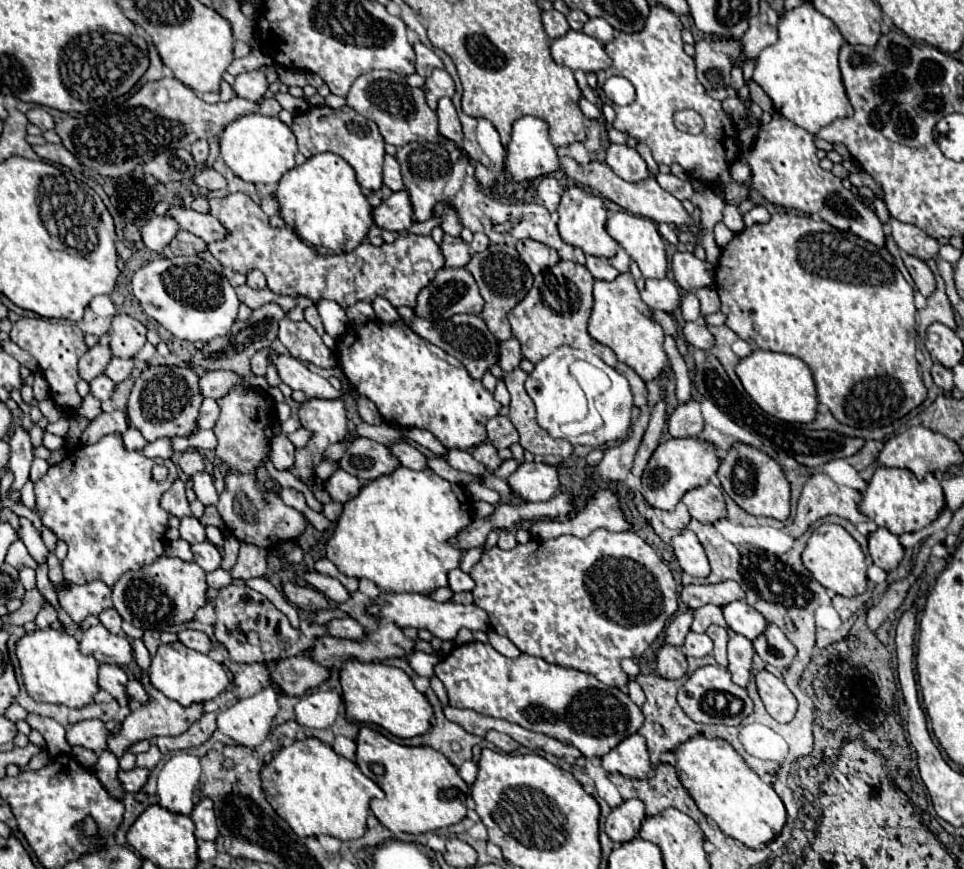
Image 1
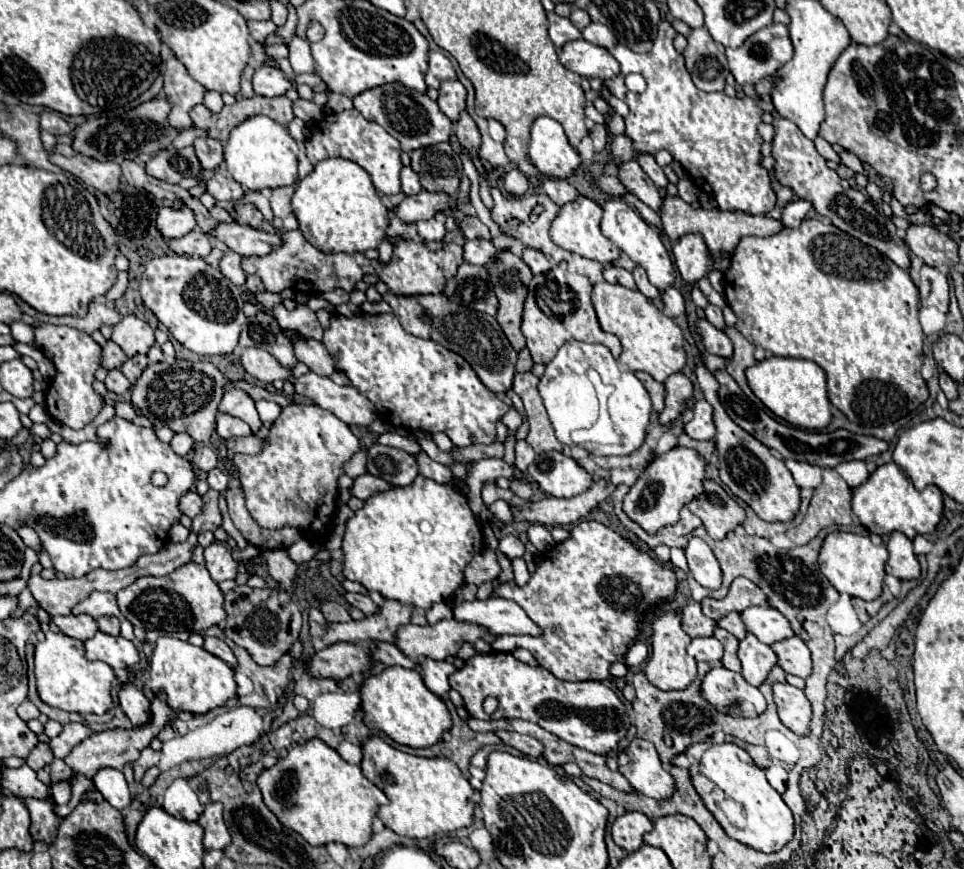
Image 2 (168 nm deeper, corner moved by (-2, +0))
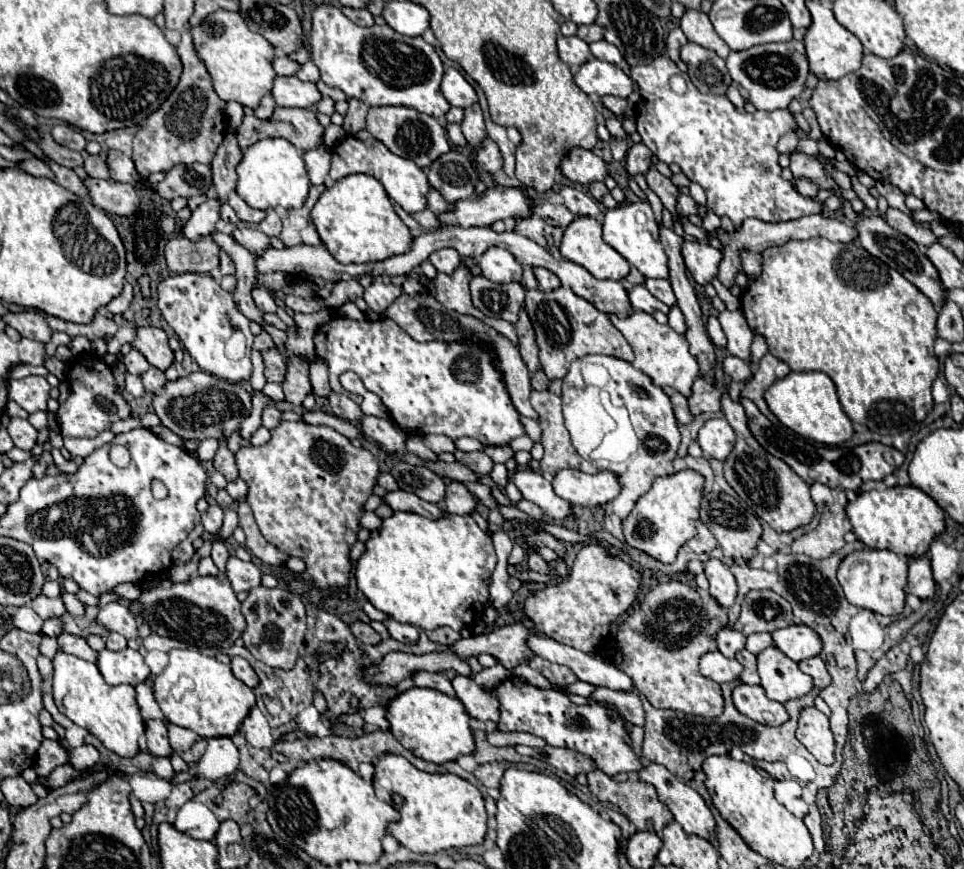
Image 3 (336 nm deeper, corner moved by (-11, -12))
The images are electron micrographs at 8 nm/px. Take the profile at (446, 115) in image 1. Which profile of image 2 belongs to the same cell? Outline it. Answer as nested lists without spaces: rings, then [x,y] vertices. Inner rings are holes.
[[[468,112],[460,114],[460,120],[456,122],[456,136],[460,140],[460,144],[466,148],[466,150],[478,150],[480,144],[482,144],[482,136],[478,132],[478,126],[476,122],[470,118]]]

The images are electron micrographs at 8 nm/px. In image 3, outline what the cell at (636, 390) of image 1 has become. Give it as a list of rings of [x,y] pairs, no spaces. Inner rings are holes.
[[[663,388],[665,394],[669,394],[671,402],[673,402],[673,412],[675,412],[675,418],[679,424],[689,424],[693,420],[693,414],[689,412],[689,406],[687,406],[687,398],[683,394],[679,394],[677,390],[673,388]]]

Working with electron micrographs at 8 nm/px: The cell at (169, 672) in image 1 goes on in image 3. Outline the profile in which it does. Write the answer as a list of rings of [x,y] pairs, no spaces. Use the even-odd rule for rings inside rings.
[[[194,647],[169,652],[167,668],[153,680],[153,694],[163,716],[171,724],[193,730],[201,738],[233,736],[255,704],[253,690],[237,680],[227,664],[201,654]]]

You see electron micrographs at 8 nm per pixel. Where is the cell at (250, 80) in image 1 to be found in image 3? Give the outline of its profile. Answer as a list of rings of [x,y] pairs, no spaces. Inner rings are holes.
[[[277,76],[271,94],[277,106],[313,108],[321,100],[321,94],[313,82],[301,82],[295,76]]]

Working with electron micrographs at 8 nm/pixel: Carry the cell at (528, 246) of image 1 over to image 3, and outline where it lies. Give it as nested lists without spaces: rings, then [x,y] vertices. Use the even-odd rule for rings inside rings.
[[[533,268],[533,272],[535,272],[535,278],[537,278],[541,290],[555,290],[555,288],[561,286],[559,278],[555,274],[549,274],[549,270],[545,270],[545,268]]]

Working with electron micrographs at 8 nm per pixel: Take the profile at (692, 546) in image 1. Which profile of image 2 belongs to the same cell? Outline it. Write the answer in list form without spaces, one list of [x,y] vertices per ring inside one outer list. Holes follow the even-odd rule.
[[[692,536],[688,540],[688,546],[686,546],[684,552],[686,552],[686,558],[688,558],[688,566],[690,566],[692,576],[704,588],[718,590],[720,584],[722,584],[722,570],[720,570],[718,560],[714,558],[710,546],[702,538]]]

